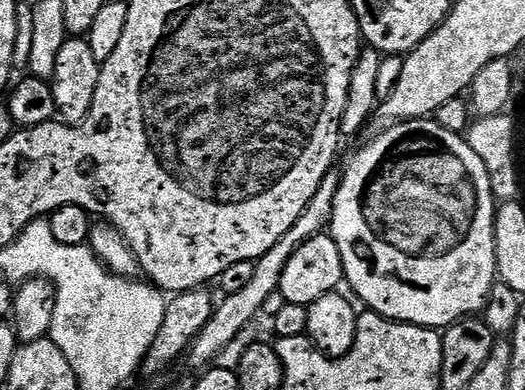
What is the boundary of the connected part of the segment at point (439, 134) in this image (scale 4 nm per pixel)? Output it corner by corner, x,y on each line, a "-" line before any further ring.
418,119
416,121
400,121
399,124
393,125
390,129
382,129
376,134
374,141
369,141
353,158
349,161
349,166
343,169
341,173
341,182
339,183
339,191
335,195
335,207
333,208
333,220
331,222
331,236
333,241
339,247
339,255
343,259
343,267
345,268
344,280
351,283
351,287
355,287
355,291
359,291
359,295
363,298
366,306
374,313
380,313
381,316
389,318
391,321
404,321
407,325
422,325
424,329
436,329
444,331
449,326
454,325
457,321
463,321
467,317
480,314
485,308
485,300
491,291
494,281
498,280
497,276
497,260
495,259
495,198
491,189
491,179
488,177
487,167
483,160
479,159
475,151
468,145
466,138
455,131
447,131
447,127
439,127
436,119

